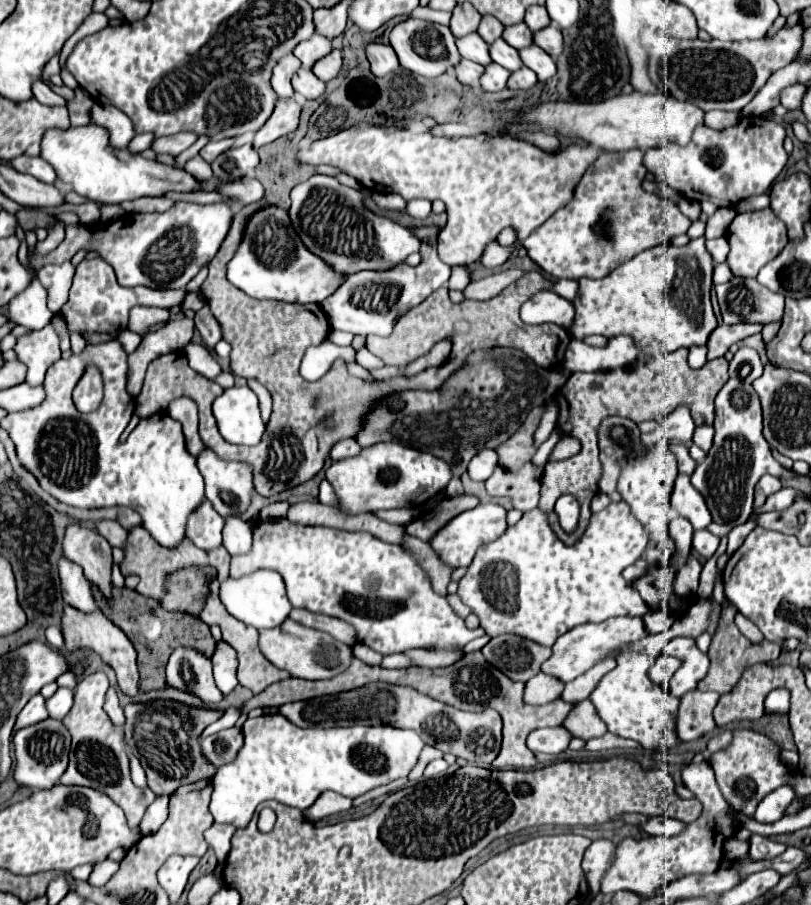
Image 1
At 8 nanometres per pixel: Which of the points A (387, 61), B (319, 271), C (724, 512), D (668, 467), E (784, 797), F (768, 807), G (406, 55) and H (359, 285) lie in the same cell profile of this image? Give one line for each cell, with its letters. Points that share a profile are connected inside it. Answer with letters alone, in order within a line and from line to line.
A
B
C
D
E F
G
H

